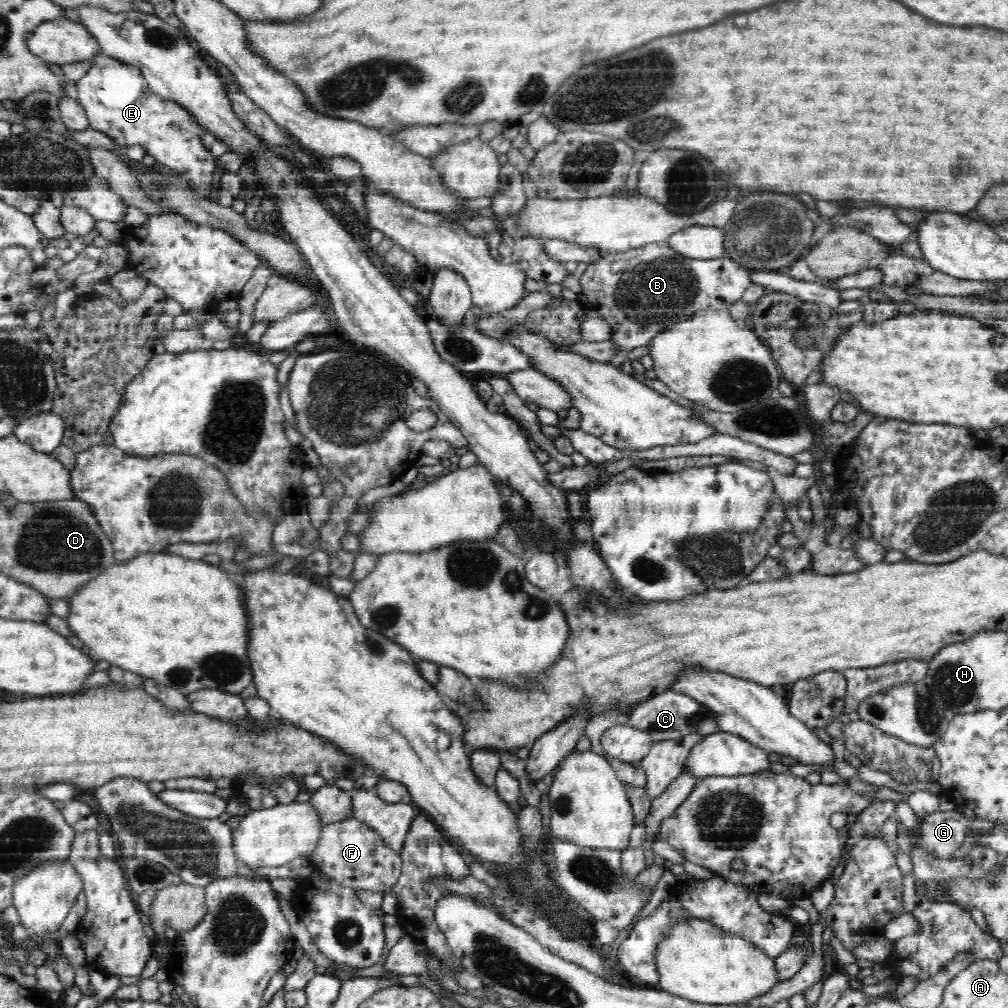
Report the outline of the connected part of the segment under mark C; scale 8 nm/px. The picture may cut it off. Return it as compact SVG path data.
M671 692L660 694L650 701L643 702L631 713L630 718L619 722L631 724L632 728L639 728L652 737L653 742L672 741L690 735L712 735L721 731L721 724L717 712L712 711L707 704L702 704L687 692Z

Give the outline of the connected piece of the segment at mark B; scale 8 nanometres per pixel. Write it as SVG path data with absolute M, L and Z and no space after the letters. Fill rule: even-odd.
M666 242L653 243L642 247L634 247L628 251L608 252L603 256L600 255L597 261L589 263L580 279L583 290L581 298L585 305L598 311L612 329L609 342L616 345L618 352L616 352L616 357L609 360L611 365L619 367L624 374L638 379L638 381L654 389L659 394L669 397L682 407L694 411L696 409L695 403L670 390L662 380L657 379L654 369L646 369L642 374L634 372L628 354L635 348L648 346L654 335L660 334L661 331L673 324L688 319L694 311L704 310L706 307L710 307L712 310L726 310L731 304L740 300L743 292L753 284L752 278L750 278L752 272L739 266L730 257L721 256L720 258L708 260L693 259L676 253L676 250L670 249Z

